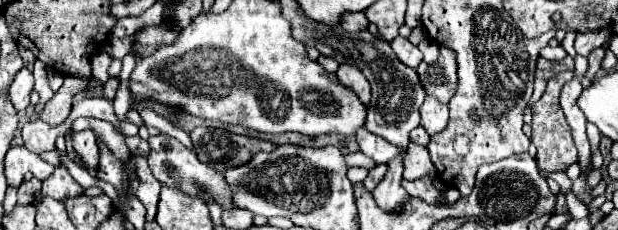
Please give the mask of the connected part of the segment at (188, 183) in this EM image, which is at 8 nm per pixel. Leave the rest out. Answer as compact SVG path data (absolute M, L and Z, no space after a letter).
M165 133L149 137L149 145L151 145L151 153L147 157L147 163L149 163L151 173L155 175L157 181L161 181L163 185L179 187L191 195L201 195L205 201L215 199L223 209L227 209L227 201L231 201L231 199L225 197L227 195L227 181L223 181L221 173L217 173L215 169L197 161L197 155L193 151L185 149L177 139L173 139Z

